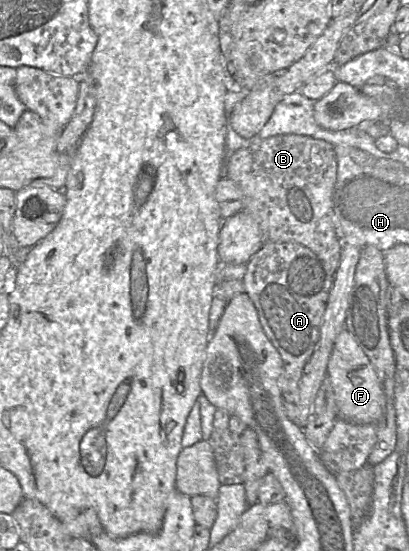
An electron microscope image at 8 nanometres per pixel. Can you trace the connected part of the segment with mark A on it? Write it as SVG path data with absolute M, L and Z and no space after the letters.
M264 241L262 246L247 261L246 272L242 278L245 293L252 300L261 323L261 326L279 352L283 367L278 378L278 387L283 399L296 404L299 399L299 383L303 369L311 357L319 339L320 325L326 310L330 289L335 274L315 252L306 246L295 242Z

